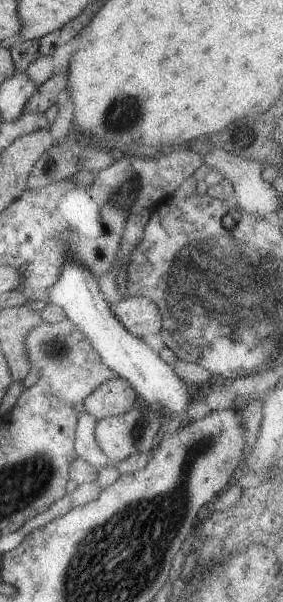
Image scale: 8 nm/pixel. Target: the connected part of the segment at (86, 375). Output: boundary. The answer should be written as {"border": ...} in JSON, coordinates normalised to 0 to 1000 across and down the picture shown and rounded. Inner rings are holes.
{"border":[[[237,528],[191,540],[141,537],[106,547],[85,560],[85,576],[106,613],[124,613],[134,626],[163,626],[170,650],[254,676],[290,668],[360,635],[417,626],[353,600],[353,590],[325,580],[311,560],[297,560]]]}

